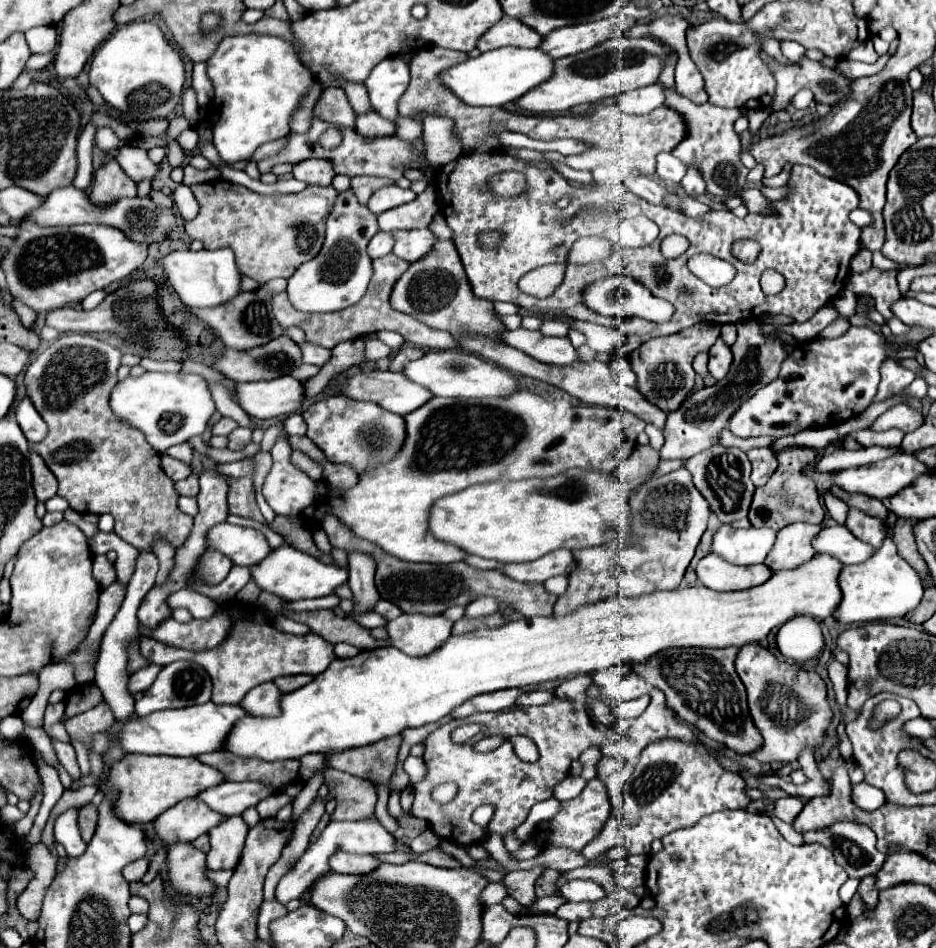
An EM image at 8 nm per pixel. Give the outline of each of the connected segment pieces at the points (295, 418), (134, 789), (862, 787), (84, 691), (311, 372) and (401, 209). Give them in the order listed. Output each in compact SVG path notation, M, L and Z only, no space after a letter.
M298 412L290 414L284 420L284 428L286 428L288 436L304 436L306 434L306 424L304 424L304 420L302 420L302 416Z
M126 754L120 762L110 770L108 782L100 788L108 792L110 788L118 790L116 812L122 820L130 824L154 822L162 812L176 806L180 800L194 798L200 792L218 786L224 782L222 772L202 764L196 758L180 758L180 756L146 756L146 754Z
M866 782L860 784L852 784L852 792L850 792L850 800L852 804L856 804L860 810L864 812L872 812L876 808L882 806L882 790L878 790L876 786L870 786Z
M94 682L76 686L67 693L64 700L66 709L63 720L66 721L72 716L80 714L80 712L86 712L86 710L94 708L100 700L102 700L102 692Z
M300 364L298 368L292 370L292 376L298 378L298 380L310 380L310 376L316 376L318 374L318 366L310 366L310 364Z
M428 186L422 194L418 194L416 200L382 212L378 216L378 226L384 232L420 230L432 222L436 212L438 212L438 192L434 186Z

